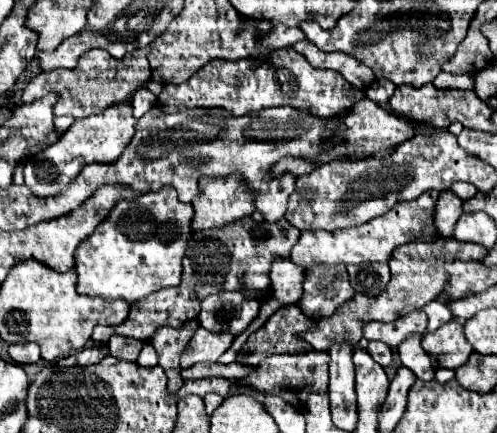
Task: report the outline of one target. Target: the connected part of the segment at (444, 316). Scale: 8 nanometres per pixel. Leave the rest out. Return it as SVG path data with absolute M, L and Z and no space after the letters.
M439 300L429 302L429 306L425 306L425 312L427 312L427 316L429 316L427 332L433 332L433 330L437 330L439 326L443 326L445 322L449 322L449 320L455 318L453 312L451 312L451 308L449 308L447 304L439 302Z

